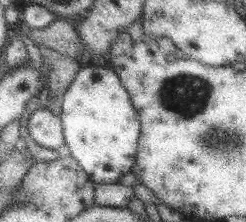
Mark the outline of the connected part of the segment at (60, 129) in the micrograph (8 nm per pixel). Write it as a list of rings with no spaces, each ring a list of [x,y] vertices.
[[[58,106],[38,108],[29,118],[28,134],[37,145],[57,150],[66,145],[64,124]]]

